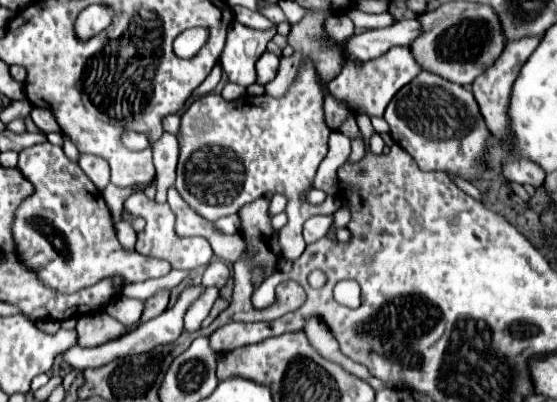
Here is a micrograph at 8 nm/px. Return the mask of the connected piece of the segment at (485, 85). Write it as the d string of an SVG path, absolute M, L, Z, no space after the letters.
M528 37L528 39L520 39L514 43L506 43L504 51L500 53L500 57L494 61L494 65L490 65L482 75L478 75L472 83L472 93L476 103L480 105L480 113L490 129L490 133L494 133L500 141L504 141L508 145L510 141L510 129L508 129L508 117L506 117L506 107L508 107L508 97L512 91L512 81L518 77L520 67L526 63L526 59L532 55L532 51L538 47L540 37Z

